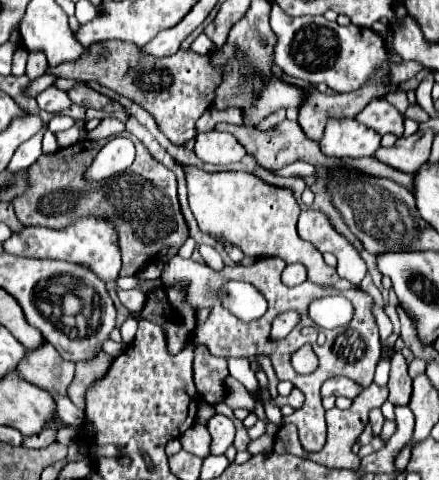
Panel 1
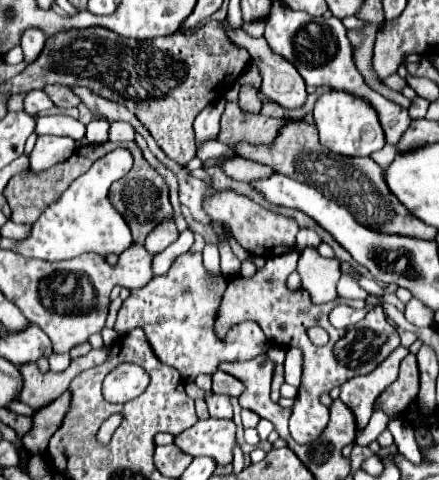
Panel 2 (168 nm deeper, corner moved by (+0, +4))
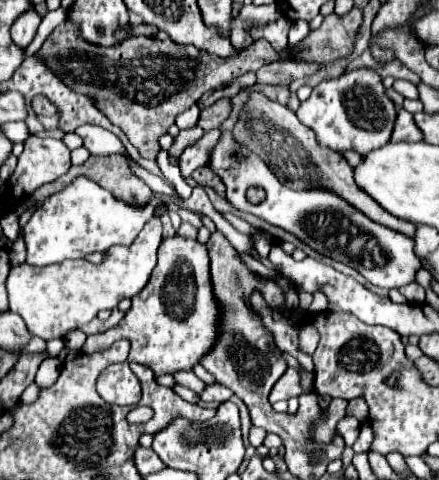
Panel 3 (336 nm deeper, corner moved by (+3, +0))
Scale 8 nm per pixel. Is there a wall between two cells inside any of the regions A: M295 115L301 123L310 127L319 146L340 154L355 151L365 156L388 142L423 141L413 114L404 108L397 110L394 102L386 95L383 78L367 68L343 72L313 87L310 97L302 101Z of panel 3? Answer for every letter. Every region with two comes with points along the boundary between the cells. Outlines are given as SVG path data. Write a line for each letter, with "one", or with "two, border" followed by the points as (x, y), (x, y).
A: two, border (397, 110), (390, 132), (390, 141)

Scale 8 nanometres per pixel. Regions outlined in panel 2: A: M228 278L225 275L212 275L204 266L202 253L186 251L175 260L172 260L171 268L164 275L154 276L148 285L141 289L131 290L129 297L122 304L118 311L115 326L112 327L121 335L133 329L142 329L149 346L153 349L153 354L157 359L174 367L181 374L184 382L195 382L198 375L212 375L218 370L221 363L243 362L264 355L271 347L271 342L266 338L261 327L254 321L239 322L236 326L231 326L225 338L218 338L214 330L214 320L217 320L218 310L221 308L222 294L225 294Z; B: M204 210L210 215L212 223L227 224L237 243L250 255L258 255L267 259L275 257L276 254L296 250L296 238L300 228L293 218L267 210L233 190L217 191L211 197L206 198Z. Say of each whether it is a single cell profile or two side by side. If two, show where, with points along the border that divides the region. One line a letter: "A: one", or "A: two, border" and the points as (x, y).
A: one
B: one

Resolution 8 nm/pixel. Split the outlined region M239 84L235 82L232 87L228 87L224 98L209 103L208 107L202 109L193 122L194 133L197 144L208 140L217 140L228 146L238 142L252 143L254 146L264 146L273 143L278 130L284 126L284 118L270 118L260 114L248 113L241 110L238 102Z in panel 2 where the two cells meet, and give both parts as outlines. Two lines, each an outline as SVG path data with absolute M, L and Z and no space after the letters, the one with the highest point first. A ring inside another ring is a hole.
M235 82L224 94L225 103L220 117L220 131L216 140L228 146L238 142L264 146L273 143L284 118L270 118L241 110L238 102L239 84Z
M225 98L215 100L198 113L193 122L197 144L216 139L220 131L220 117L223 114L225 102Z

